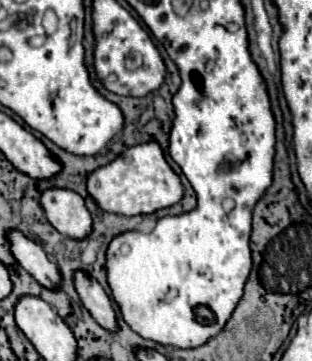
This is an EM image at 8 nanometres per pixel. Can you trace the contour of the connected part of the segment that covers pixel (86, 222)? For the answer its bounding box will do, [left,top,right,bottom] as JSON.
[40,188,92,240]

